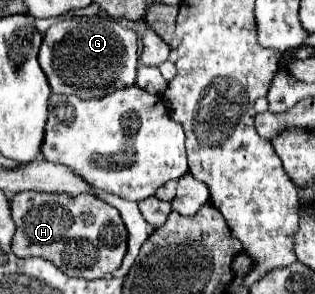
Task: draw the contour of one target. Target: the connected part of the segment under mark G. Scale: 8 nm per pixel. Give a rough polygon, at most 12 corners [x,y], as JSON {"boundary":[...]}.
{"boundary":[[113,17],[51,25],[39,65],[53,93],[135,85],[137,35]]}

